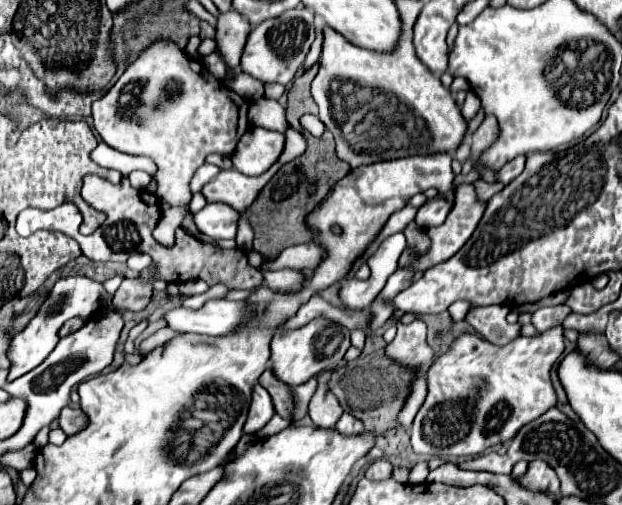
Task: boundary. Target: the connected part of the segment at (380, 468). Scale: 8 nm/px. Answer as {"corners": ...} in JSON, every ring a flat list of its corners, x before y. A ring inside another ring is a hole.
{"corners":[[384,458,372,462,364,474,368,480,384,480,384,478,390,478,392,476,392,464]]}

